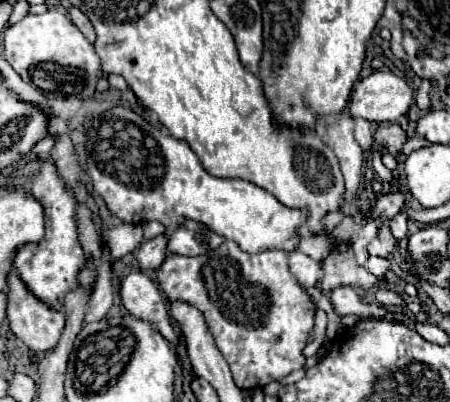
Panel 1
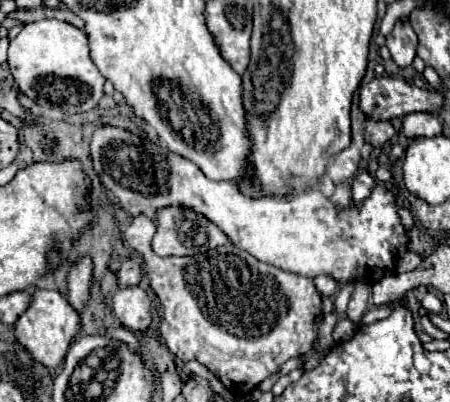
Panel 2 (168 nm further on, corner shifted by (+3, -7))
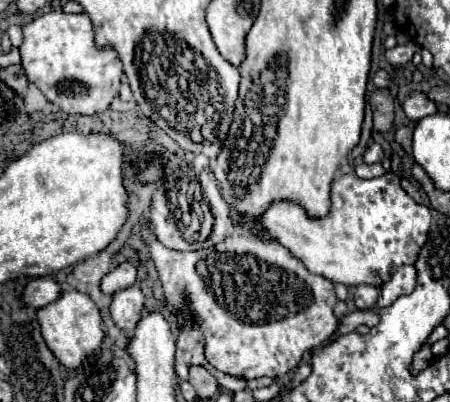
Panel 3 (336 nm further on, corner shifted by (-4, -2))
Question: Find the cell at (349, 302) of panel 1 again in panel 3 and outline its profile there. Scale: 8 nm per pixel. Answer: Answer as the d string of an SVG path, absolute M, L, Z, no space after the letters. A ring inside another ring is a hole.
M358 285L354 291L354 301L358 309L374 309L378 301L378 287L374 285Z

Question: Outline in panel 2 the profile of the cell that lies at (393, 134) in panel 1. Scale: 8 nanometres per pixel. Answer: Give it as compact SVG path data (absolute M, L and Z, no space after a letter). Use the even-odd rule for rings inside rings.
M367 120L365 122L365 142L369 144L371 138L371 146L373 148L381 148L385 142L389 142L395 136L395 128L391 126L389 120Z

